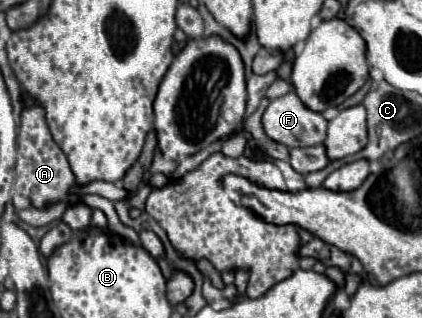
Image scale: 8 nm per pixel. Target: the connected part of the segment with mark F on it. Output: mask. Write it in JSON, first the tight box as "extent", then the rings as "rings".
{"extent":[263,91,327,149],"rings":[[[295,91],[269,103],[263,115],[263,127],[273,141],[289,149],[323,143],[327,135],[327,119],[303,105]]]}

